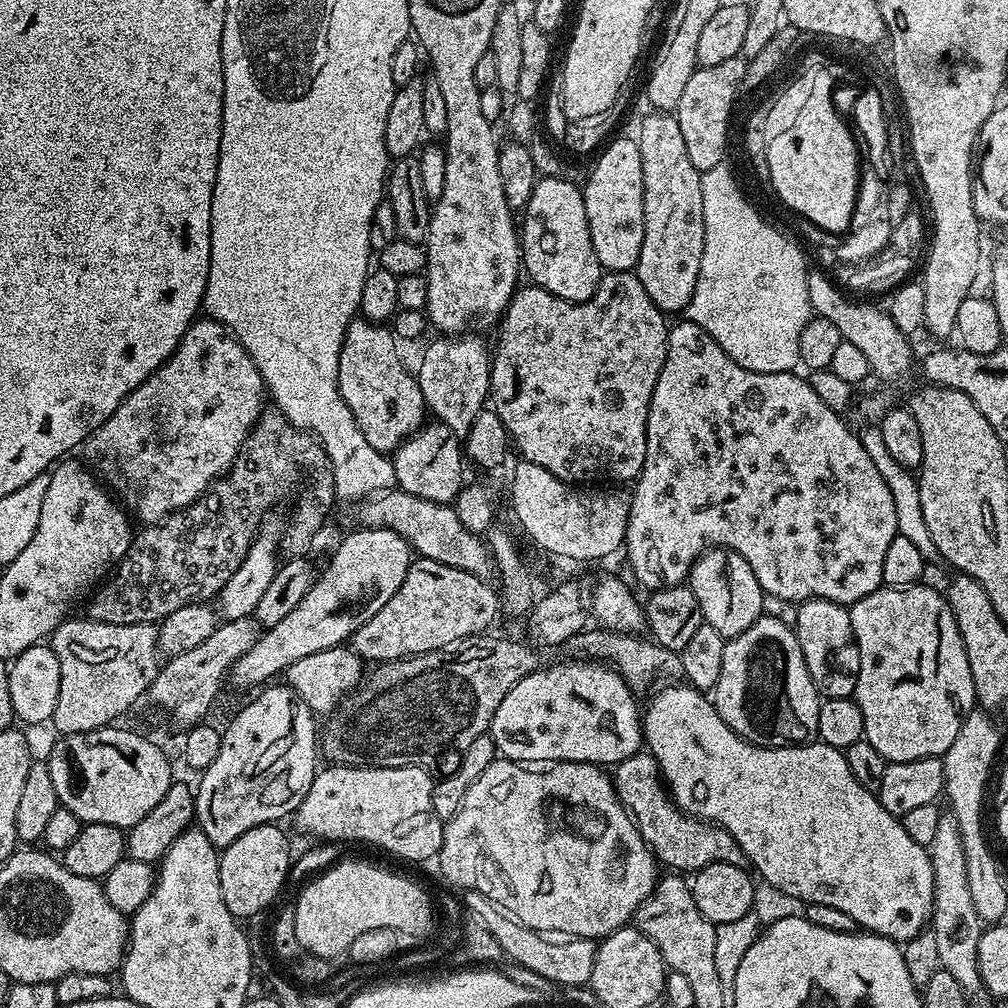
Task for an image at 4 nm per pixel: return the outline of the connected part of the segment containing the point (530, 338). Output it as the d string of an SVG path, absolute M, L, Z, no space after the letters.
M605 271L598 282L598 290L586 302L575 304L569 300L558 298L546 290L535 286L517 287L512 301L498 321L500 337L496 340L496 348L491 353L492 390L490 404L502 418L511 443L521 453L523 459L534 462L534 466L542 466L542 470L550 470L554 478L573 486L596 486L599 480L635 481L639 476L646 458L646 422L650 414L650 402L654 394L654 386L658 386L658 374L662 374L662 366L666 362L668 349L668 329L670 327L665 313L661 312L654 302L650 302L650 294L642 290L642 282L638 282L635 271L609 272Z

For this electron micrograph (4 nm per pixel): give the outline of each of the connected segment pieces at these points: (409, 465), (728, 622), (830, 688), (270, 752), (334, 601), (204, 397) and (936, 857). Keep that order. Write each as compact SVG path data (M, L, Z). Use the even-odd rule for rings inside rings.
M439 422L425 423L419 432L408 437L391 457L396 475L395 487L406 494L414 494L414 498L426 498L426 502L438 502L439 504L452 504L460 489L466 484L464 478L464 464L466 456L462 451L461 437L455 436L445 424Z
M709 548L692 563L686 581L702 606L705 624L714 626L718 634L731 638L750 630L759 616L764 615L765 593L746 558L729 548Z
M822 598L802 600L798 604L798 622L794 625L798 646L802 646L802 658L806 658L806 670L814 682L816 691L824 698L849 698L856 691L855 675L835 672L832 655L839 648L849 647L852 640L852 613L845 605Z
M268 686L263 690L257 691L256 696L249 702L245 708L240 708L236 712L236 717L225 727L222 732L222 747L218 749L218 758L214 758L214 762L210 762L210 766L203 769L199 773L200 785L197 783L194 788L196 798L196 815L195 823L204 831L206 838L210 838L210 842L217 850L223 850L231 846L235 840L242 838L242 834L246 834L246 830L254 830L259 824L274 824L283 821L283 816L291 817L299 808L300 803L306 798L306 794L310 790L310 786L314 782L318 771L318 763L316 764L316 756L318 760L318 720L317 717L308 709L306 702L302 702L302 698L297 696L296 691L287 686L281 688L272 688L276 686Z
M360 526L352 531L356 532L350 533L337 546L336 553L329 558L324 572L322 568L317 575L316 582L304 601L294 610L290 610L290 614L286 614L286 618L282 618L278 626L259 635L254 646L246 654L242 654L238 662L234 662L230 684L236 688L256 690L275 681L272 680L275 676L279 677L287 668L294 666L294 662L306 658L306 654L318 654L322 650L341 647L345 642L351 641L353 634L366 622L370 622L370 618L374 618L374 614L378 614L378 610L382 610L382 606L386 606L386 602L390 602L394 594L398 594L398 586L402 586L414 559L412 547L394 530Z
M197 318L192 321L192 325L186 330L186 334L182 338L182 342L174 350L174 354L170 354L170 358L164 361L164 365L158 370L154 370L154 374L150 374L150 378L146 378L146 382L142 382L142 386L135 388L121 402L118 410L114 410L114 414L110 414L110 418L106 418L106 422L102 422L102 426L98 426L98 430L91 432L82 445L82 453L84 452L85 456L83 456L83 459L86 461L88 467L92 469L93 473L111 489L115 499L135 519L137 516L141 520L139 522L141 525L151 526L159 524L161 520L166 519L167 516L171 516L173 512L181 512L184 508L189 508L221 476L228 474L241 452L243 452L244 443L248 440L248 435L252 432L252 428L265 411L264 396L266 400L264 378L258 370L258 366L254 364L254 358L250 358L250 354L240 345L239 340L218 321L211 318Z
M950 814L941 815L938 830L930 849L934 870L934 898L930 930L938 946L938 958L943 971L954 974L958 986L976 998L984 992L984 983L978 970L978 942L984 933L985 925L974 910L974 898L970 898L970 878L966 878L966 854L962 846L956 819Z

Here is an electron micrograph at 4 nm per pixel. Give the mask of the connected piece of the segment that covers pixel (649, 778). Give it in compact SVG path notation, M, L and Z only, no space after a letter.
M641 750L626 758L621 764L615 765L611 777L620 803L632 815L641 838L648 843L649 850L661 865L669 864L672 867L669 869L680 874L695 874L701 868L717 864L720 860L727 864L745 863L743 850L736 845L726 829L687 815L677 808L660 775L658 762L651 752Z

